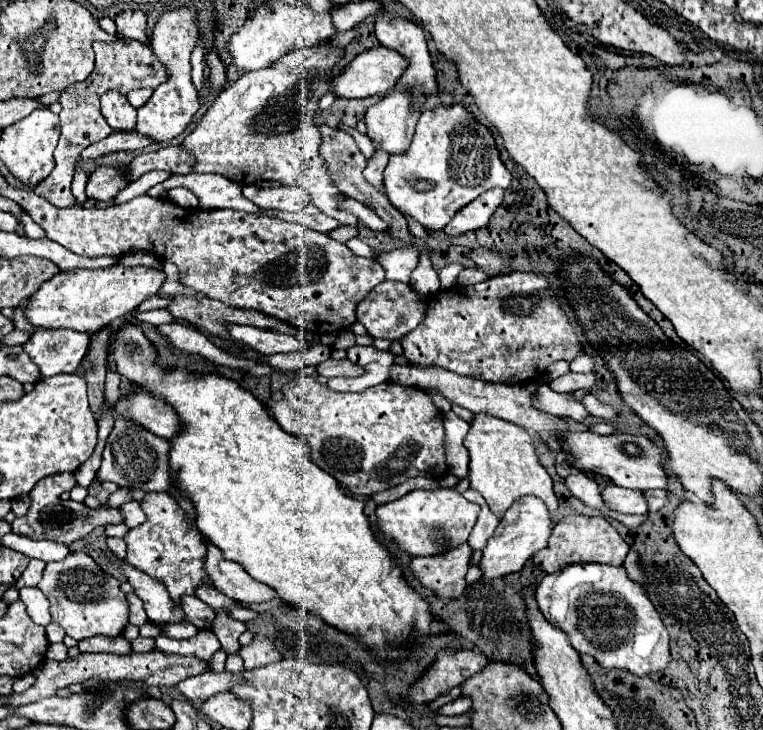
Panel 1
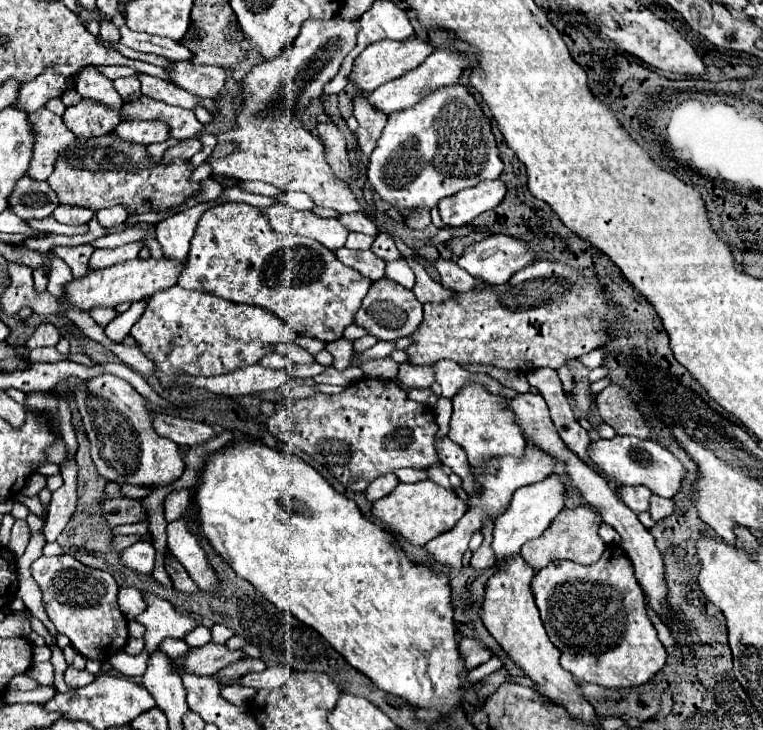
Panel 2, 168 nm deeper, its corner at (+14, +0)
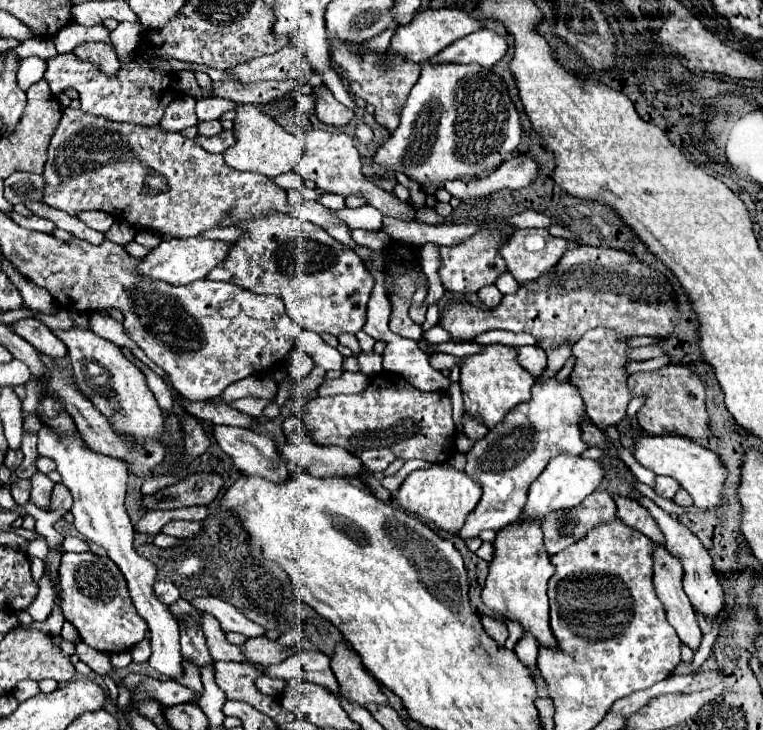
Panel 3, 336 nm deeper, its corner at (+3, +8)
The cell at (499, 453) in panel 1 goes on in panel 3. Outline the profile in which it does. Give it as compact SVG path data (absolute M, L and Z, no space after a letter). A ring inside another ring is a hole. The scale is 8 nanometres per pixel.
M488 345L484 353L464 359L460 371L460 385L464 393L464 411L472 419L480 421L486 429L494 429L516 405L530 401L534 377L518 365L512 347Z

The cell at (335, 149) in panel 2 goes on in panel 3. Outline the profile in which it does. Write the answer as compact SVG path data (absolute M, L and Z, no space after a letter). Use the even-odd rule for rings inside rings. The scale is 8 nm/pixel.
M326 85L318 87L316 89L316 95L318 95L318 103L316 103L316 117L322 121L322 123L328 123L328 125L348 125L354 117L354 113L344 107L342 103L338 103L334 99L334 95L328 91Z

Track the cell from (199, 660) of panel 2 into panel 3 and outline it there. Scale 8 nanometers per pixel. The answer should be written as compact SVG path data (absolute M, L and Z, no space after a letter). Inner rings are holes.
M250 637L244 645L240 645L240 651L244 651L244 657L252 663L260 665L272 665L280 663L286 657L300 651L298 647L280 647L276 641L268 641L266 637Z

